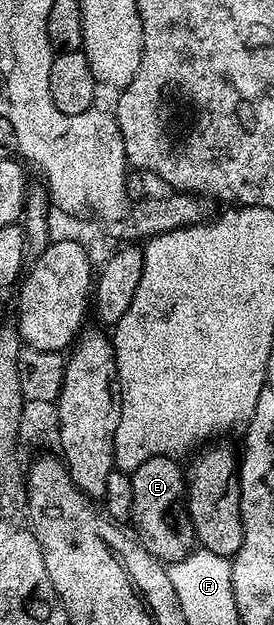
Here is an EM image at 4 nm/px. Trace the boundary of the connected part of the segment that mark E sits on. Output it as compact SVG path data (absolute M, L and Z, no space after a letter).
M157 456L148 458L148 462L140 462L137 470L130 473L132 514L129 523L134 524L133 535L149 556L167 566L180 562L196 547L194 527L186 507L188 480L178 463L175 457Z

